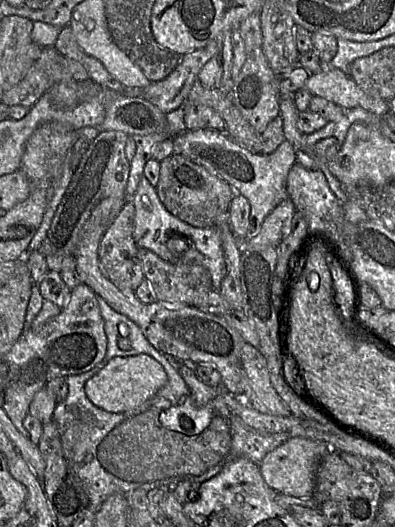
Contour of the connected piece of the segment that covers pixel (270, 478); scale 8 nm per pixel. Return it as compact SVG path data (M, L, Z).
M290 438L266 454L259 464L260 472L265 483L278 493L299 498L312 497L318 467L329 451L329 445L323 441Z

